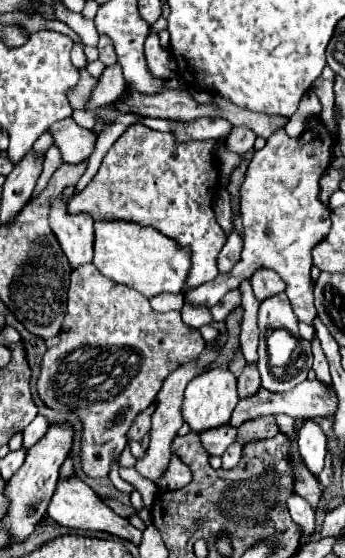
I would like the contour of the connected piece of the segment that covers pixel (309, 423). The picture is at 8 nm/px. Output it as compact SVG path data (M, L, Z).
M305 420L301 426L301 432L297 434L297 444L299 444L299 452L301 458L305 462L305 466L319 476L319 472L323 470L323 460L325 460L325 448L327 448L327 436L321 430L321 426L313 420Z

